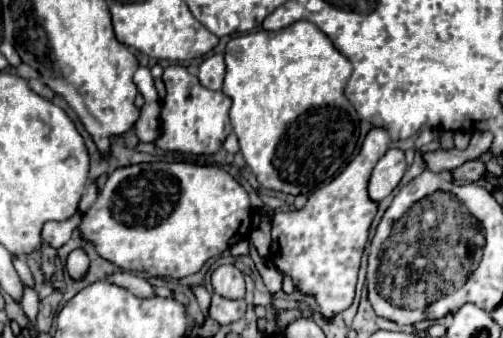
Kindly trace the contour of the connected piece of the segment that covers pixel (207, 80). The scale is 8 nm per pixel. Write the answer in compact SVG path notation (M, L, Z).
M213 54L213 56L205 58L203 64L199 66L197 78L199 78L199 82L205 88L209 88L209 90L221 90L223 88L223 78L225 78L223 54Z

